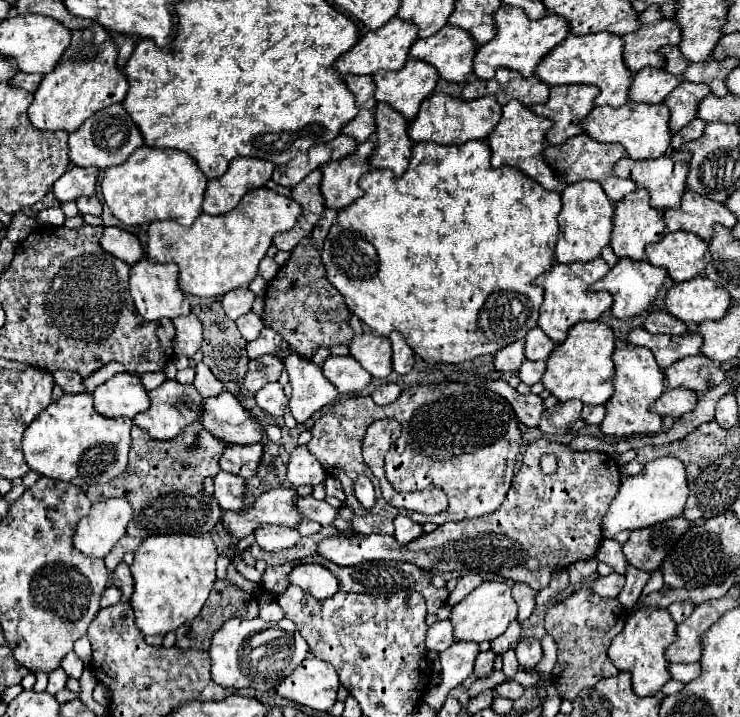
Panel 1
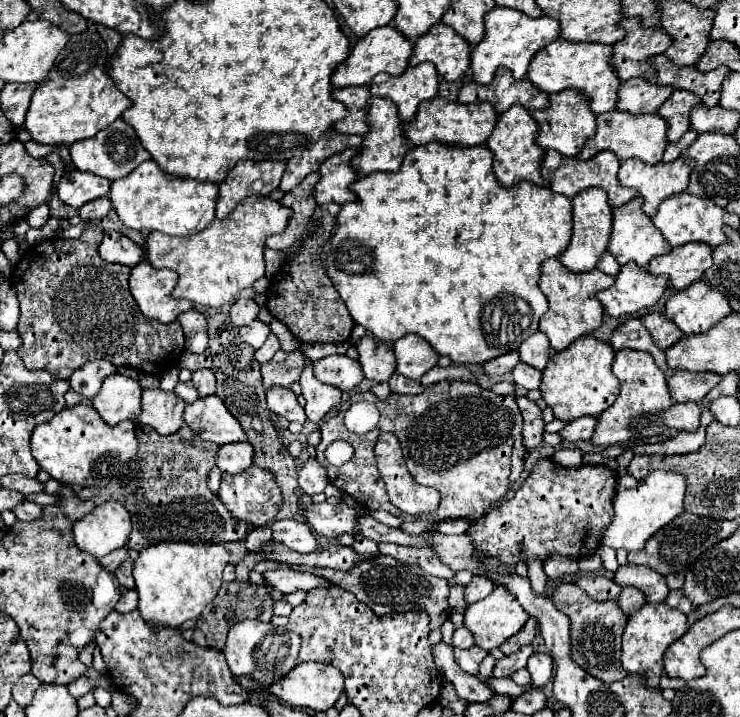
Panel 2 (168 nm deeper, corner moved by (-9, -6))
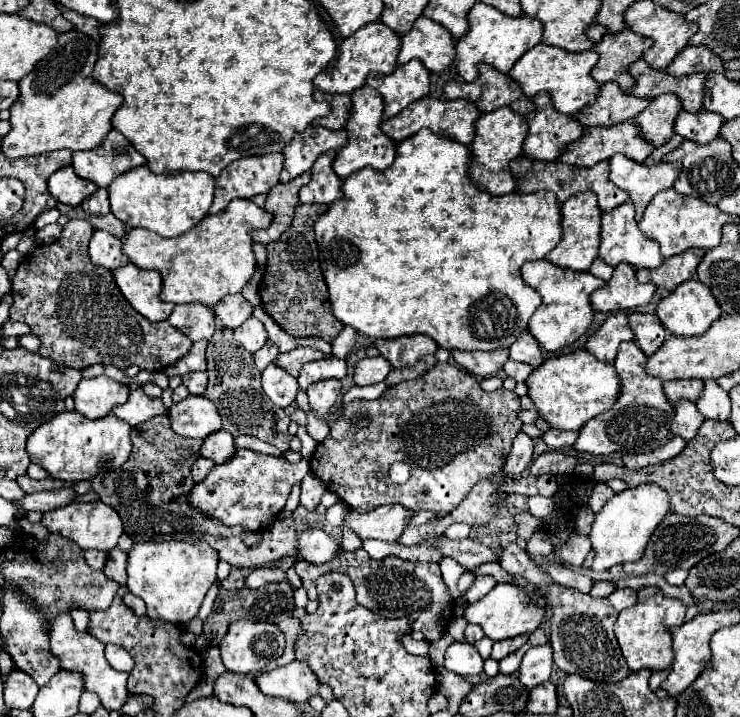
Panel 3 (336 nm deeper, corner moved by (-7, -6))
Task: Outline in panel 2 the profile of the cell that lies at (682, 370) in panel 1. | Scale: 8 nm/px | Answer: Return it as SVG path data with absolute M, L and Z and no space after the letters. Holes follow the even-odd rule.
M675 370L675 374L667 380L667 384L675 402L689 402L689 400L701 402L719 380L721 376L713 372Z

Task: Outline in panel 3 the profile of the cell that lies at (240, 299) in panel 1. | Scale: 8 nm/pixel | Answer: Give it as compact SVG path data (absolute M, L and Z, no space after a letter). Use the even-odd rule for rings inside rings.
M225 296L217 306L215 306L215 316L219 316L221 324L225 328L239 328L249 316L253 314L253 306L241 296Z

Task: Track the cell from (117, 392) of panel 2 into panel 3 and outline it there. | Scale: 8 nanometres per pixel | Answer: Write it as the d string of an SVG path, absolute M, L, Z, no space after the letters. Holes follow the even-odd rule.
M107 376L97 378L83 378L73 392L75 398L75 410L81 412L85 418L97 420L111 414L115 406L121 406L127 402L131 394L131 388L127 384L115 382Z

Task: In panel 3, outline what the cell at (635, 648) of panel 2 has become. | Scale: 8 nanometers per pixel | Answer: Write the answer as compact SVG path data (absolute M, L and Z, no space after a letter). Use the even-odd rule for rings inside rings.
M643 588L637 592L637 606L619 612L615 622L615 636L629 670L665 670L673 662L671 628L685 624L685 606L679 600L665 598L657 588Z

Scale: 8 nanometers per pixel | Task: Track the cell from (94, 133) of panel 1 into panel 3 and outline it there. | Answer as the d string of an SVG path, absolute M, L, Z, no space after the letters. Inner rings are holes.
M111 130L97 148L73 152L75 172L99 188L107 188L117 176L145 162L145 156L133 150L133 144L117 130Z

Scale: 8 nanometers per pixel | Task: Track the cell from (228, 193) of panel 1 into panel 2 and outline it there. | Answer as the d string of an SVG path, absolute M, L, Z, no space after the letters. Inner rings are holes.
M241 160L219 184L217 218L225 218L247 196L269 196L285 172L285 162Z

